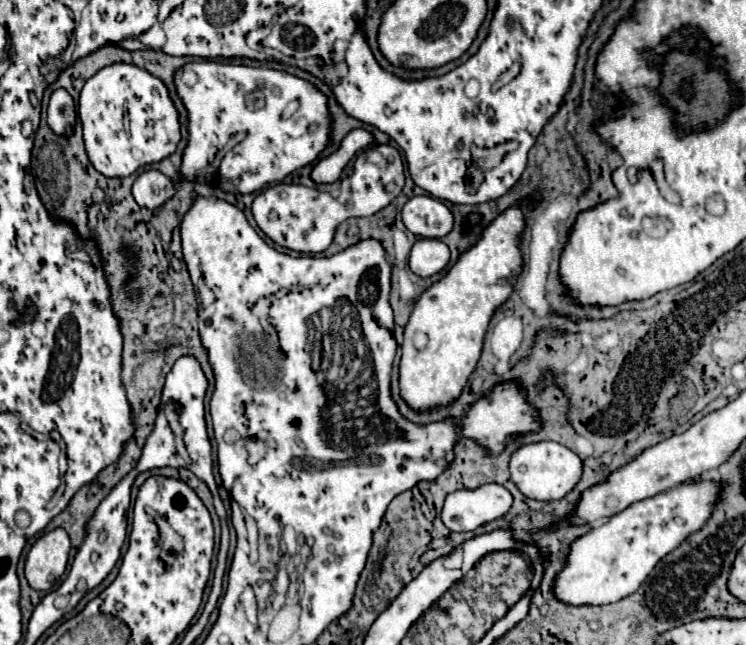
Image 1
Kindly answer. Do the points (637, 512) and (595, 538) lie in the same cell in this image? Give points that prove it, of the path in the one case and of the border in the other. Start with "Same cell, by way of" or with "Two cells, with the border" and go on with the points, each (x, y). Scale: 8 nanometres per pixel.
Same cell, by way of (616, 525)

